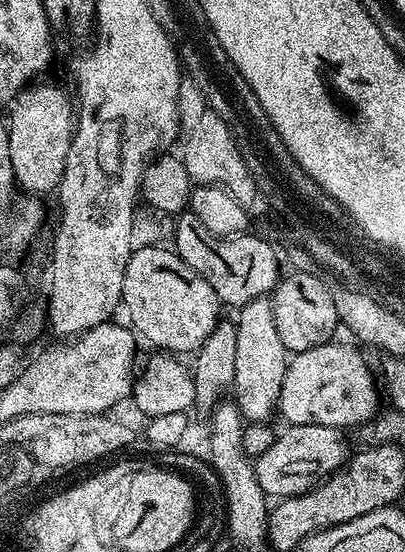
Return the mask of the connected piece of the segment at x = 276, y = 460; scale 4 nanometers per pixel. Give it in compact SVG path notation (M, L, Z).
M288 425L285 430L254 461L258 487L262 487L269 498L283 499L305 493L331 473L337 473L349 459L345 434L334 425Z

